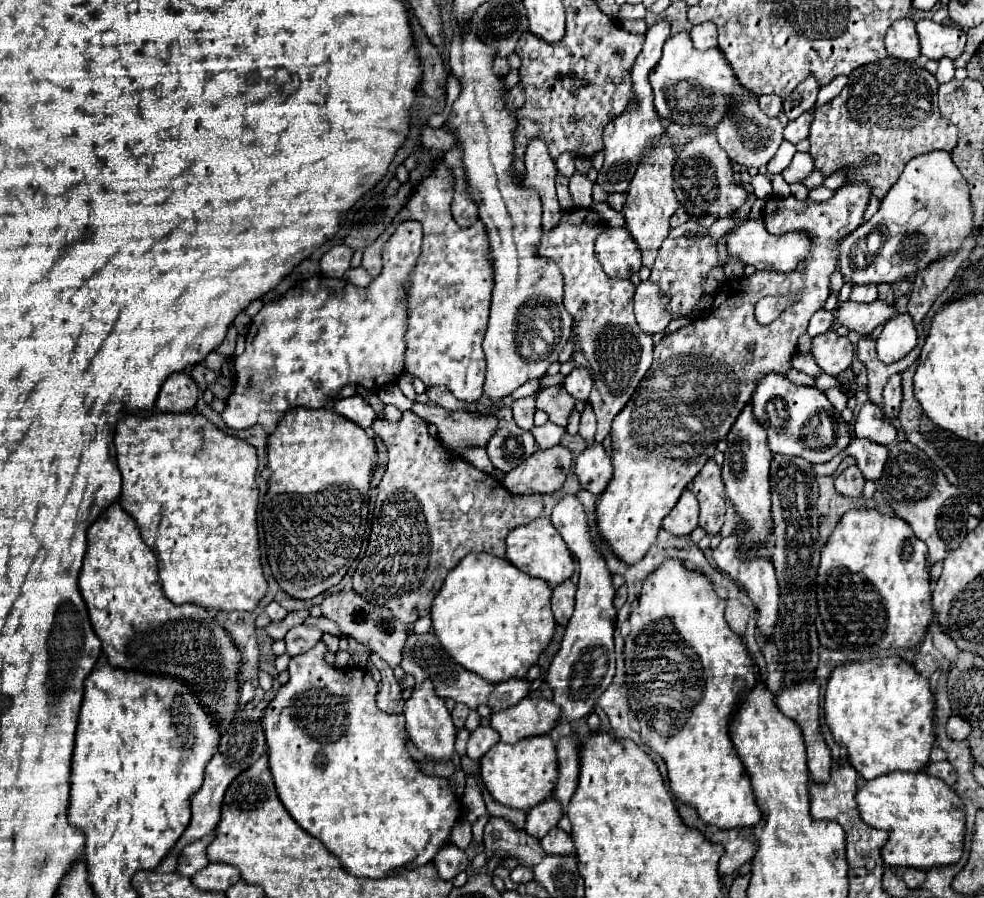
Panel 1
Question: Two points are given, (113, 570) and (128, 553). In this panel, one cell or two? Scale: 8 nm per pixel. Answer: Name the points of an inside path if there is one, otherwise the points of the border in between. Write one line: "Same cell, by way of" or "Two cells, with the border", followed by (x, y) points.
Same cell, by way of (123, 565)

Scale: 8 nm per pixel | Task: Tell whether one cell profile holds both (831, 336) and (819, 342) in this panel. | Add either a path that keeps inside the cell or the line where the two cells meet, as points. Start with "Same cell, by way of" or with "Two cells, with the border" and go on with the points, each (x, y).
Same cell, by way of (826, 347)

